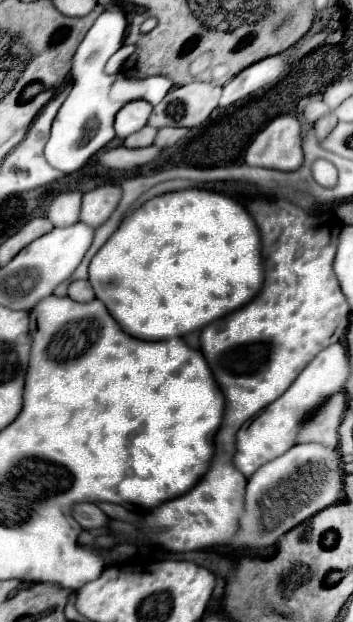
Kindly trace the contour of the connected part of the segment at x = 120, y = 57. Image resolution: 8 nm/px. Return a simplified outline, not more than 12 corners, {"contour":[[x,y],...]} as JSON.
{"contour":[[134,46],[122,48],[108,60],[106,72],[116,74],[134,50]]}

